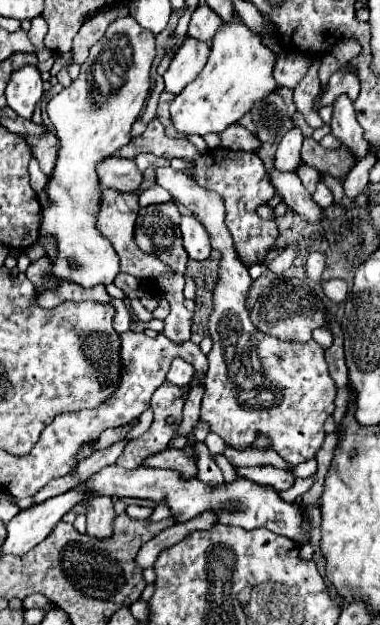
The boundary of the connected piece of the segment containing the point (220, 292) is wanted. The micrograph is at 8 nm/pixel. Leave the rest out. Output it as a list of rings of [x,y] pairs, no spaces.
[[[158,168],[156,184],[166,188],[178,204],[198,216],[212,238],[212,248],[222,252],[220,278],[214,288],[214,310],[210,314],[214,346],[207,355],[210,370],[206,374],[200,420],[236,450],[252,448],[258,436],[266,436],[270,440],[268,448],[276,450],[288,464],[316,458],[326,436],[324,422],[332,416],[336,398],[336,384],[328,374],[324,350],[314,340],[306,344],[282,342],[260,332],[250,322],[246,294],[252,278],[236,256],[232,236],[224,226],[224,204],[216,192],[198,186],[194,178],[172,168]]]

